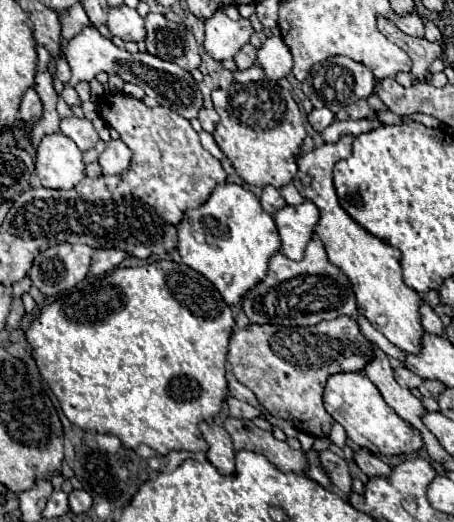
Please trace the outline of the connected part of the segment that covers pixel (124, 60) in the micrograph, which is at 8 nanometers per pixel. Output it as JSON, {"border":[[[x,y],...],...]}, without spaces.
{"border":[[[92,25],[82,29],[70,41],[66,41],[64,47],[62,47],[62,53],[64,53],[66,61],[70,61],[70,67],[72,67],[72,78],[68,83],[72,87],[79,81],[90,82],[92,77],[96,77],[100,73],[100,67],[94,61],[102,61],[104,73],[118,75],[126,83],[134,83],[134,85],[142,87],[148,97],[156,99],[162,107],[170,107],[172,111],[176,111],[184,119],[194,119],[198,115],[198,109],[202,107],[202,93],[200,93],[200,89],[196,87],[196,81],[192,79],[192,75],[186,69],[178,67],[176,63],[154,57],[150,53],[128,53],[126,49],[118,49],[108,37],[104,37]]]}

